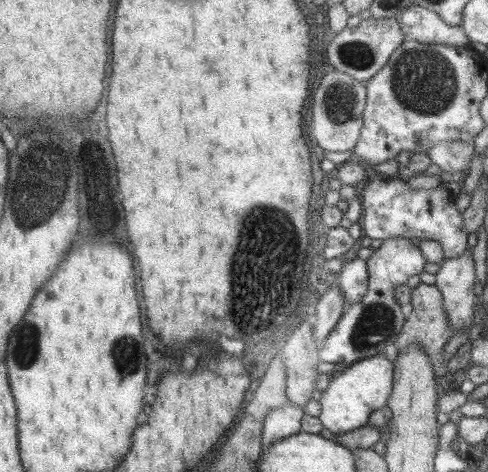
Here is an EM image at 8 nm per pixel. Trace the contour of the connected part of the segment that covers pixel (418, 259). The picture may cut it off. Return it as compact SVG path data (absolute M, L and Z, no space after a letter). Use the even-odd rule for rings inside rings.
M388 238L373 250L366 260L368 287L359 302L351 303L341 313L337 324L321 343L319 362L334 363L339 366L384 354L385 346L394 342L401 332L405 314L400 304L393 300L394 288L406 284L407 278L419 274L426 263L418 247L410 245L409 238Z

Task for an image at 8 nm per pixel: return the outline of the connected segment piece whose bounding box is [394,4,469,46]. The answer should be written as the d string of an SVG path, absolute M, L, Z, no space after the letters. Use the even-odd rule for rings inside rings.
M413 4L395 17L406 39L422 43L468 46L469 40L463 29L451 27L439 19L432 10Z

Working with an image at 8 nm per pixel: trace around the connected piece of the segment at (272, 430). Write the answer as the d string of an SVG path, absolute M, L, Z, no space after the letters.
M289 402L269 412L263 420L260 455L280 439L299 433L301 431L300 420L304 413L299 407Z

